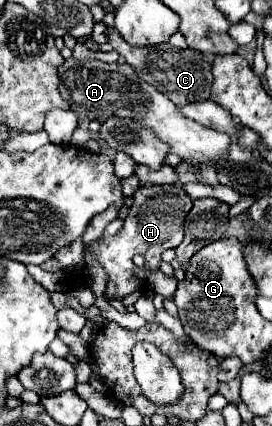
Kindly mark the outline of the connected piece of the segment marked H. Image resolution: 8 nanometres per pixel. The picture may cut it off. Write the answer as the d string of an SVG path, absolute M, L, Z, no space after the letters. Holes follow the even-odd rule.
M141 185L133 193L133 205L129 207L129 215L125 217L125 223L121 231L115 237L99 239L91 245L91 253L101 263L105 273L109 275L107 291L105 295L123 299L125 295L139 291L145 287L145 271L159 269L161 253L165 249L175 249L183 239L183 223L187 213L191 211L191 197L183 191L183 187L177 185ZM141 253L147 261L147 269L141 269L133 263L133 255Z

